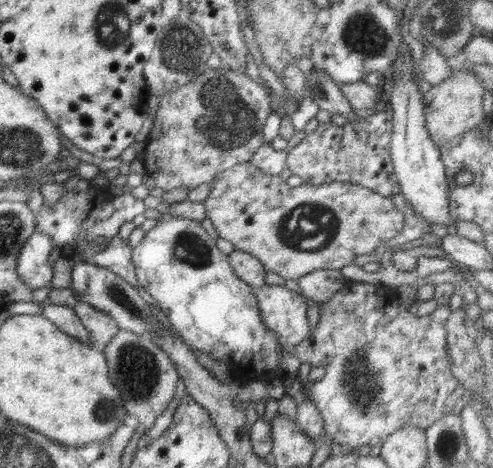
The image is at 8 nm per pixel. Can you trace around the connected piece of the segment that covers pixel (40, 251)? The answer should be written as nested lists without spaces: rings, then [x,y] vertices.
[[[35,232],[26,241],[17,258],[17,273],[24,284],[34,289],[51,284],[54,272],[48,258],[53,247],[51,238],[44,233]]]

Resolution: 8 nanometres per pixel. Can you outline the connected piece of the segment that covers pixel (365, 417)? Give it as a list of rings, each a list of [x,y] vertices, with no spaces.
[[[346,280],[345,285],[338,292],[335,292],[330,300],[319,304],[318,324],[300,344],[297,344],[290,351],[301,360],[301,364],[308,362],[311,366],[322,366],[324,368],[324,377],[316,382],[308,382],[306,386],[309,390],[309,398],[322,415],[326,434],[333,438],[337,445],[348,444],[355,451],[361,446],[382,446],[388,436],[397,428],[402,427],[403,424],[413,424],[415,427],[426,430],[444,415],[458,415],[467,404],[473,403],[471,391],[466,389],[453,375],[451,362],[448,358],[445,324],[452,311],[453,308],[450,305],[438,305],[432,314],[417,317],[410,313],[409,309],[404,307],[404,304],[400,304],[400,295],[397,290],[390,289],[389,286],[385,286],[381,282],[362,283],[350,280]]]

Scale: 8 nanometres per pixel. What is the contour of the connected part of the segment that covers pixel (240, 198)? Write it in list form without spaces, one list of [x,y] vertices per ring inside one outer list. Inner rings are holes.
[[[251,161],[235,164],[232,168],[219,172],[211,182],[210,192],[206,197],[206,201],[204,201],[203,206],[205,207],[207,218],[212,221],[212,224],[220,237],[231,242],[234,245],[235,250],[241,250],[242,252],[247,252],[248,254],[255,256],[263,266],[266,267],[267,272],[275,272],[282,276],[282,278],[288,280],[297,280],[297,278],[300,278],[302,275],[308,274],[314,270],[340,270],[345,266],[350,266],[357,262],[358,256],[372,254],[373,252],[382,249],[383,244],[392,240],[403,229],[405,223],[402,212],[400,212],[392,203],[391,198],[382,196],[378,192],[375,193],[370,188],[360,186],[359,184],[339,183],[336,181],[319,185],[311,185],[303,182],[300,186],[290,187],[280,175],[270,176],[269,174],[264,174],[260,169],[253,166]]]

